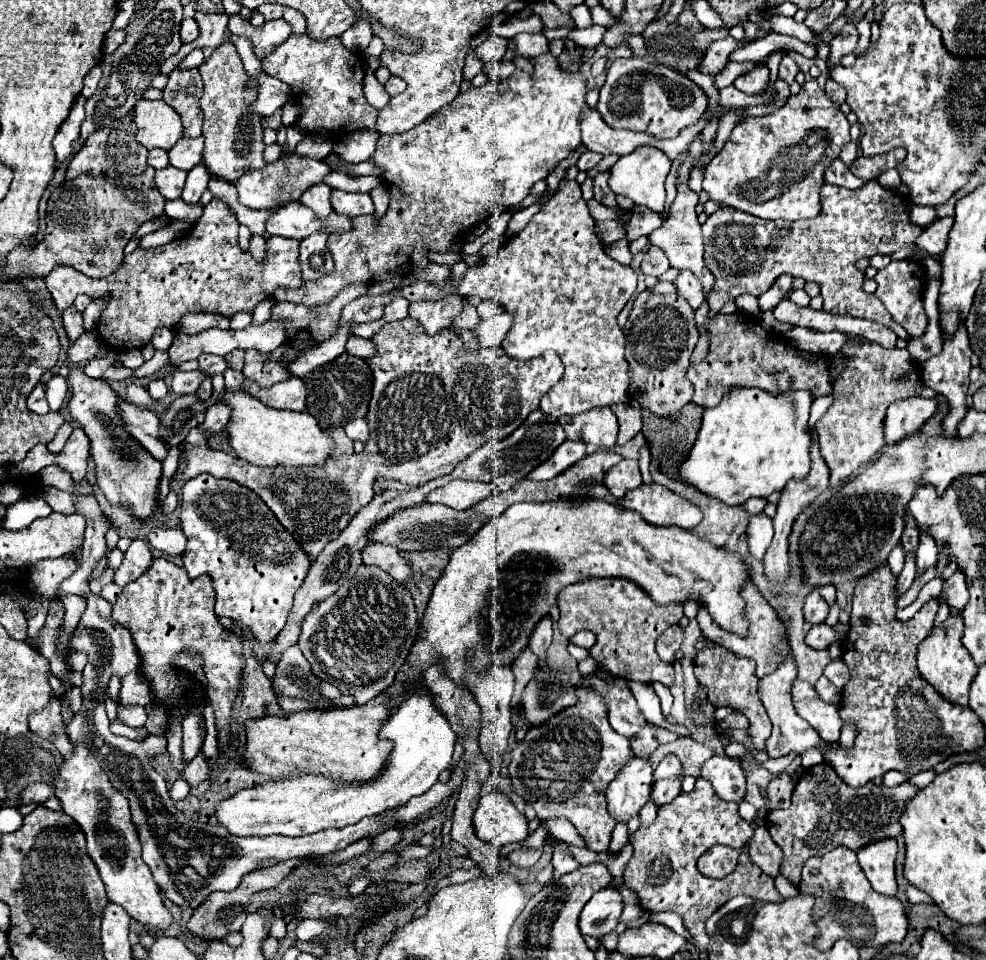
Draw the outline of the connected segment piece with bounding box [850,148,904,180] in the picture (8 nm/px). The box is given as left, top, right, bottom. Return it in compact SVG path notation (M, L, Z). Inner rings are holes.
M894 148L892 152L886 152L884 156L874 156L874 158L866 158L866 156L858 156L850 168L850 172L854 172L856 176L864 178L864 180L876 180L882 172L896 168L896 164L900 164L900 160L904 160L904 150Z

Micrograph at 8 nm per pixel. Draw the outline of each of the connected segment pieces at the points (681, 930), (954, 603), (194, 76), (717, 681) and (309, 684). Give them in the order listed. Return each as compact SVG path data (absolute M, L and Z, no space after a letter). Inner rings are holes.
M656 912L656 914L650 916L650 922L660 922L660 924L664 922L664 924L666 924L668 928L672 928L676 934L680 934L682 938L686 938L688 942L694 944L690 930L684 926L684 920L682 920L678 914L674 914L674 912Z
M960 570L944 580L942 594L946 594L946 604L950 608L960 610L960 608L966 606L964 602L968 600L968 588L966 588L966 582L964 582L964 574Z
M172 70L168 76L168 86L164 90L164 102L172 106L184 124L184 138L202 136L202 110L198 100L202 96L202 76L194 70Z
M708 644L708 648L702 648L698 652L698 666L696 666L696 676L698 680L708 688L708 700L714 708L722 708L722 706L730 706L734 712L742 712L748 718L748 734L752 740L752 746L756 750L764 750L764 740L768 725L766 725L766 710L764 704L760 700L758 694L758 678L756 678L756 664L748 658L740 658L732 652L728 652L722 646L716 644Z
M290 646L276 664L274 686L284 696L302 696L306 700L316 700L322 698L318 692L318 684L320 680L310 672L310 664L302 656L300 648Z

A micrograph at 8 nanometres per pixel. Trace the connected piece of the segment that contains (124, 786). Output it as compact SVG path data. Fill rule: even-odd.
M88 596L88 608L84 612L84 616L80 618L80 626L76 630L76 638L74 638L74 648L80 652L88 652L88 664L84 668L84 684L82 684L82 710L74 716L74 720L68 726L68 734L70 740L88 746L88 750L96 756L98 764L104 768L104 772L108 774L108 778L112 780L112 784L116 788L120 788L120 792L130 800L130 812L132 812L132 822L138 826L138 836L140 836L140 844L142 844L142 858L146 860L146 864L150 866L154 880L158 882L160 888L164 888L164 894L180 908L192 908L196 910L208 896L210 892L222 890L222 892L230 892L234 890L242 876L246 872L258 870L258 864L266 858L274 858L280 862L292 860L292 858L302 858L302 856L312 856L312 854L330 854L336 850L344 850L346 846L366 838L366 836L376 836L378 830L382 828L380 822L376 822L376 818L364 818L358 824L340 828L340 830L322 830L316 832L312 836L300 836L300 838L288 838L288 836L232 836L224 826L210 826L210 824L202 824L198 820L190 820L188 816L184 816L174 802L170 800L168 794L168 786L166 780L152 768L152 760L162 756L166 752L166 738L164 736L150 736L144 742L136 742L136 740L128 740L128 738L120 738L114 736L110 732L110 720L106 716L104 710L104 688L110 680L110 676L116 672L120 678L126 676L128 672L138 670L140 666L140 658L136 656L134 644L132 644L132 636L128 632L128 628L124 628L122 624L116 624L116 620L112 620L112 604L104 598L98 596Z

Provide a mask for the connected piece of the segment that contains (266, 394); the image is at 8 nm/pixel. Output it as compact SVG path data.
M290 376L288 380L284 380L280 384L274 384L272 388L258 388L256 384L252 384L252 380L244 380L242 390L252 394L254 398L262 400L270 408L302 412L304 406L306 406L304 382L296 376Z

